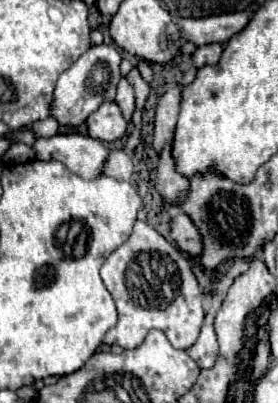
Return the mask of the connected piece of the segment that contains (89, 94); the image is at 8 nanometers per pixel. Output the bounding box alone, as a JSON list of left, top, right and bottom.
[50,45,120,127]

